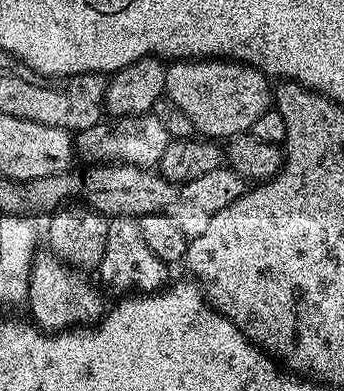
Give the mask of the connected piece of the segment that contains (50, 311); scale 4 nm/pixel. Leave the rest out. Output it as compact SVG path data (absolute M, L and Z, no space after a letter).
M40 249L36 253L34 264L31 265L26 301L29 307L31 306L30 317L35 325L48 332L58 332L68 328L90 328L96 325L105 313L104 291L87 278L90 277L84 271L65 265L56 254L51 253L50 249Z

